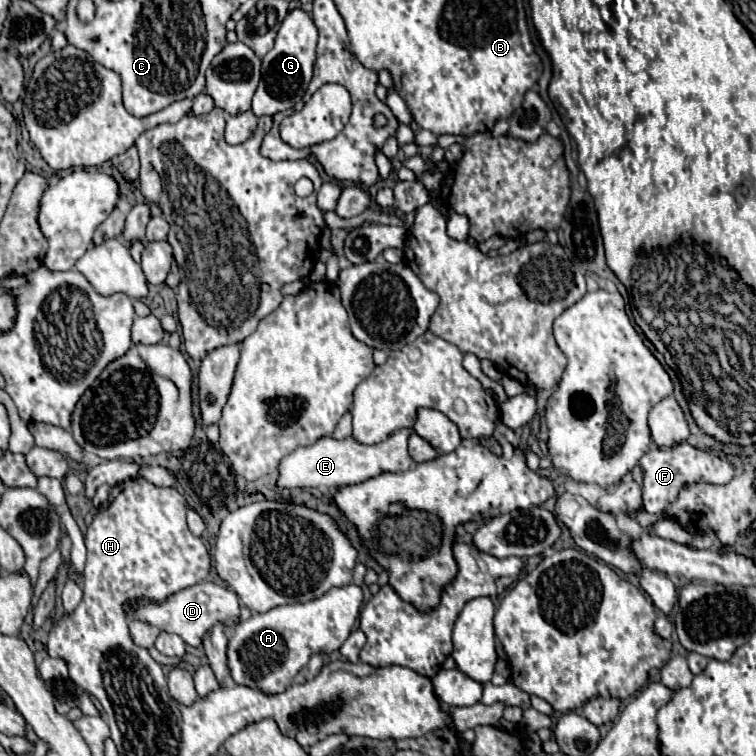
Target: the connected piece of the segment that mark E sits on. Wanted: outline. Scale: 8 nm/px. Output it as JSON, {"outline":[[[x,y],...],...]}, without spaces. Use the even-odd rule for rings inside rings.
{"outline":[[[400,429],[400,431],[394,431],[388,439],[374,443],[374,445],[362,445],[352,435],[348,435],[344,439],[322,437],[310,447],[298,447],[294,453],[286,455],[280,461],[276,485],[288,487],[288,489],[296,489],[296,487],[338,489],[338,487],[368,481],[386,471],[408,471],[414,465],[410,461],[408,449],[406,449],[408,435],[410,435],[408,429]]]}

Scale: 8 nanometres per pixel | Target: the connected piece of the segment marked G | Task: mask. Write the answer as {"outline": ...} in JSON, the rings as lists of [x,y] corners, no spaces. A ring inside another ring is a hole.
{"outline":[[[292,9],[282,21],[274,47],[262,57],[262,79],[252,99],[252,111],[256,117],[292,109],[294,103],[302,99],[312,79],[316,41],[318,41],[318,31],[312,17],[304,9]]]}

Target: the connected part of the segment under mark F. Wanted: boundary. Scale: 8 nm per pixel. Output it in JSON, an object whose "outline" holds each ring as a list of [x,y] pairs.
{"outline":[[[688,443],[674,445],[672,449],[652,449],[640,459],[638,465],[644,471],[644,487],[642,487],[644,509],[648,513],[654,513],[654,515],[664,513],[666,507],[676,501],[676,497],[680,495],[680,491],[686,485],[694,485],[694,483],[724,485],[724,483],[732,481],[734,475],[736,475],[730,461],[720,459],[720,457],[716,457],[712,453],[706,453],[702,449],[696,449],[696,447],[688,445]]]}

